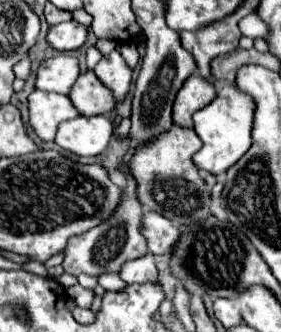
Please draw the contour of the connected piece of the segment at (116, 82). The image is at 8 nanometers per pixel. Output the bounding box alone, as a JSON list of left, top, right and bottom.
[93,50,131,102]

